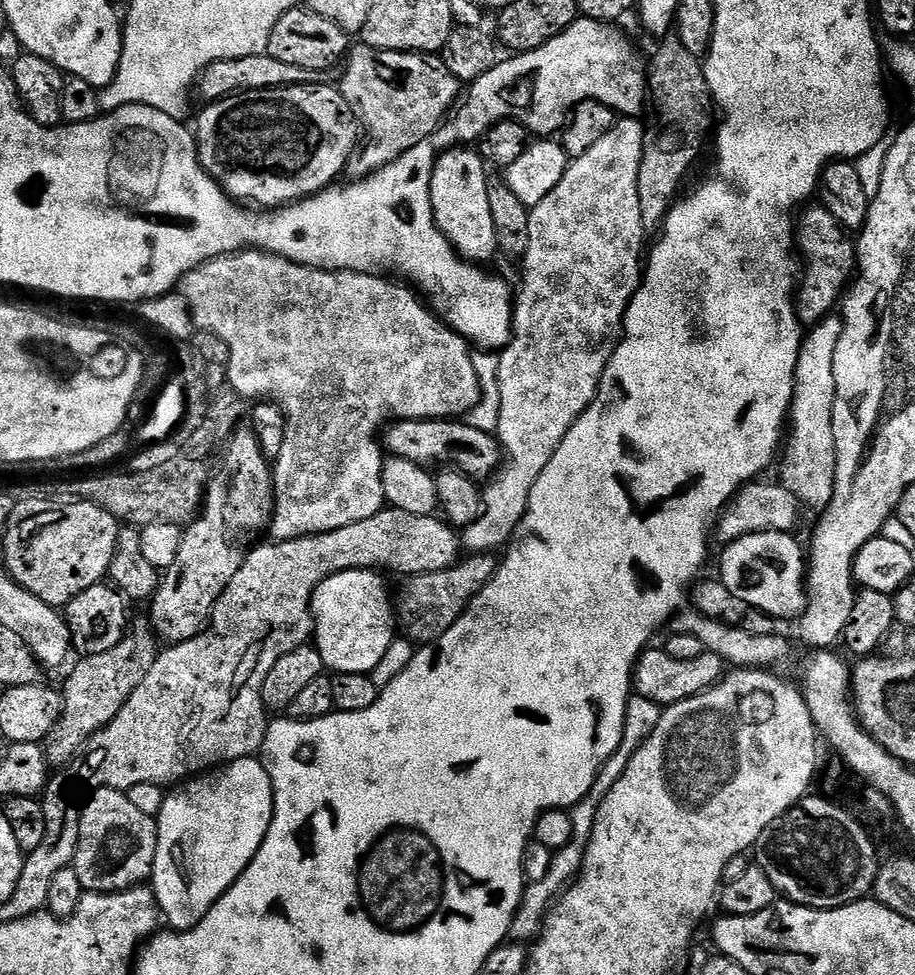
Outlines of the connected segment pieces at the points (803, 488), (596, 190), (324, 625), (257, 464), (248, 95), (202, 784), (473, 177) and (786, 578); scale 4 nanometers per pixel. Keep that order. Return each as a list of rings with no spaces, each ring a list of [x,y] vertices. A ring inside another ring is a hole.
[[[839,315],[824,317],[805,339],[796,367],[796,391],[790,409],[790,435],[787,437],[786,451],[783,453],[784,469],[781,470],[778,480],[786,490],[790,490],[790,494],[799,498],[805,509],[827,508],[834,498],[836,489],[834,356],[843,332],[844,321]]]
[[[636,118],[617,119],[616,125],[601,140],[594,146],[590,146],[590,150],[579,153],[569,163],[568,173],[564,175],[562,182],[558,182],[558,186],[554,186],[554,190],[550,190],[550,194],[546,194],[546,198],[542,198],[542,202],[538,202],[529,211],[530,246],[522,258],[522,264],[524,264],[524,289],[518,292],[518,299],[514,304],[512,341],[499,353],[500,368],[497,367],[495,369],[498,390],[500,391],[500,418],[495,435],[498,437],[503,449],[503,459],[506,461],[506,466],[501,467],[492,476],[488,484],[490,485],[489,488],[485,487],[483,489],[483,516],[480,516],[478,522],[474,522],[470,527],[463,529],[462,544],[467,551],[469,548],[469,553],[495,553],[497,551],[495,548],[502,547],[501,549],[503,549],[517,535],[520,523],[522,523],[524,515],[528,512],[530,490],[534,490],[534,482],[538,482],[538,474],[542,474],[542,470],[546,470],[546,466],[550,462],[550,458],[554,458],[554,450],[558,450],[562,438],[566,438],[566,434],[574,426],[574,422],[578,422],[580,415],[594,402],[602,374],[606,370],[610,358],[616,353],[616,346],[620,342],[624,327],[624,315],[634,298],[637,288],[640,286],[642,257],[646,252],[646,246],[644,250],[646,235],[642,224],[642,210],[639,209],[639,168],[644,160],[646,142],[644,142],[644,128],[639,124],[640,122]]]
[[[351,568],[323,580],[312,596],[314,640],[325,665],[333,673],[375,673],[376,667],[386,658],[386,652],[398,638],[398,612],[394,607],[394,596],[388,593],[388,584],[380,576],[383,575],[371,568]]]
[[[245,426],[236,428],[230,439],[227,441],[226,449],[227,448],[228,457],[226,457],[224,460],[224,472],[218,473],[217,476],[215,473],[215,475],[213,475],[211,479],[209,479],[202,511],[199,513],[199,515],[197,515],[195,520],[191,521],[191,523],[187,525],[186,531],[184,532],[184,538],[182,540],[182,546],[180,547],[180,550],[178,552],[178,558],[163,573],[160,582],[160,589],[156,591],[156,595],[153,596],[150,601],[150,607],[152,607],[152,616],[150,615],[150,620],[154,625],[154,631],[161,641],[168,640],[167,643],[169,645],[184,644],[186,643],[186,641],[192,640],[196,636],[200,635],[200,633],[203,632],[205,628],[207,628],[208,621],[212,618],[212,611],[214,611],[216,608],[218,598],[222,598],[222,594],[230,586],[230,582],[232,581],[234,576],[238,574],[240,567],[244,565],[246,549],[253,543],[253,541],[257,539],[257,537],[255,538],[255,536],[258,535],[259,532],[267,533],[269,531],[272,517],[276,510],[276,477],[274,475],[274,468],[270,463],[269,457],[265,456],[264,448],[260,444],[260,439],[256,436],[255,431],[253,431],[251,427],[245,428]]]
[[[332,84],[290,85],[237,92],[236,95],[226,96],[224,100],[209,103],[204,109],[194,127],[204,169],[220,181],[237,201],[264,210],[275,210],[298,200],[306,200],[335,185],[341,179],[340,171],[347,164],[349,167],[358,152],[356,115],[350,110],[339,87]]]
[[[260,758],[235,760],[219,770],[189,779],[176,791],[165,797],[156,817],[159,830],[158,854],[152,868],[150,886],[167,925],[173,931],[188,932],[201,925],[221,897],[249,867],[264,844],[272,826],[275,792],[270,774]]]
[[[457,146],[451,151],[443,153],[441,159],[435,163],[435,173],[432,184],[432,213],[436,215],[436,222],[440,225],[440,233],[446,237],[461,257],[473,262],[488,262],[498,256],[496,243],[496,227],[494,218],[490,214],[490,175],[484,160],[471,147]]]
[[[759,532],[744,536],[733,544],[727,545],[720,556],[719,579],[729,588],[735,597],[748,604],[749,609],[765,612],[779,620],[795,621],[803,616],[804,607],[808,605],[806,591],[806,552],[800,549],[795,535],[787,532]]]

